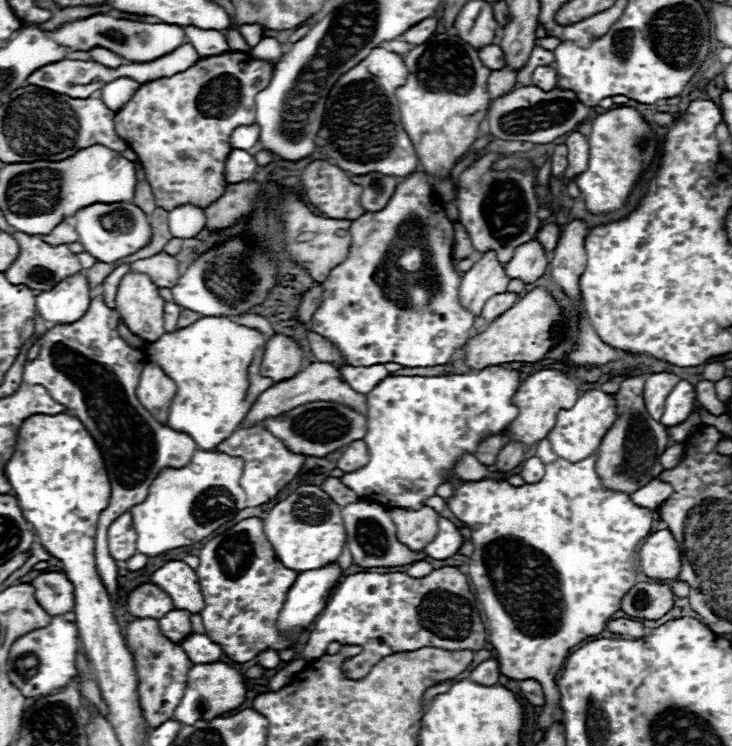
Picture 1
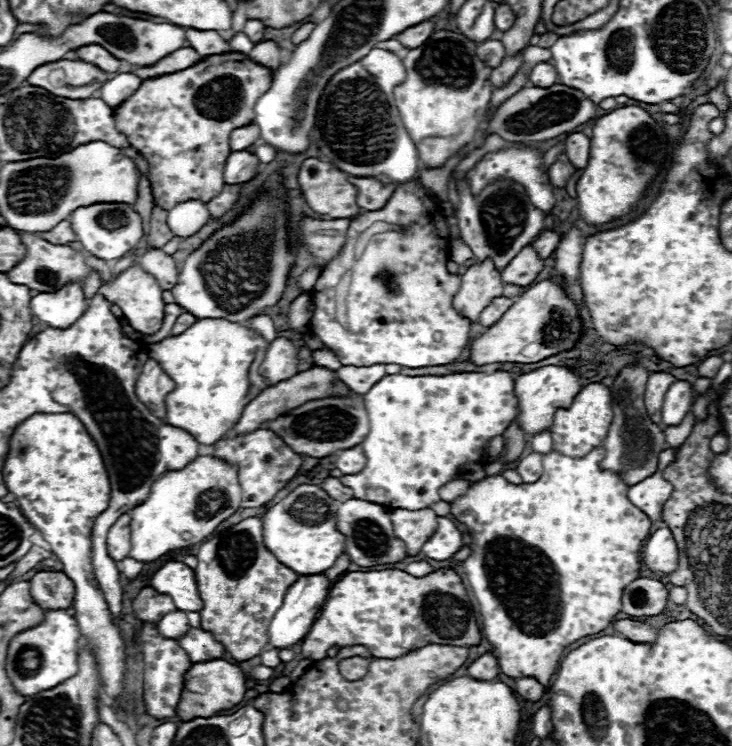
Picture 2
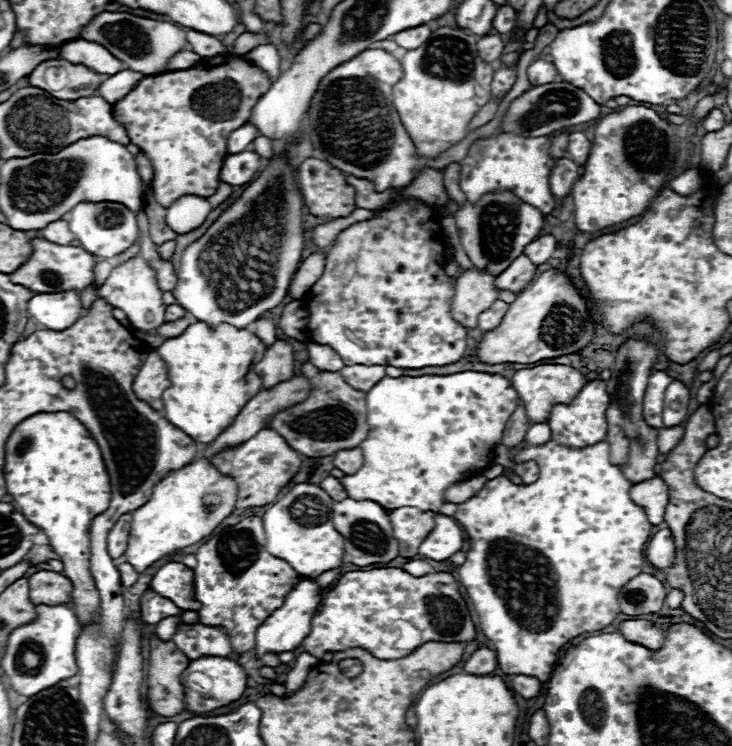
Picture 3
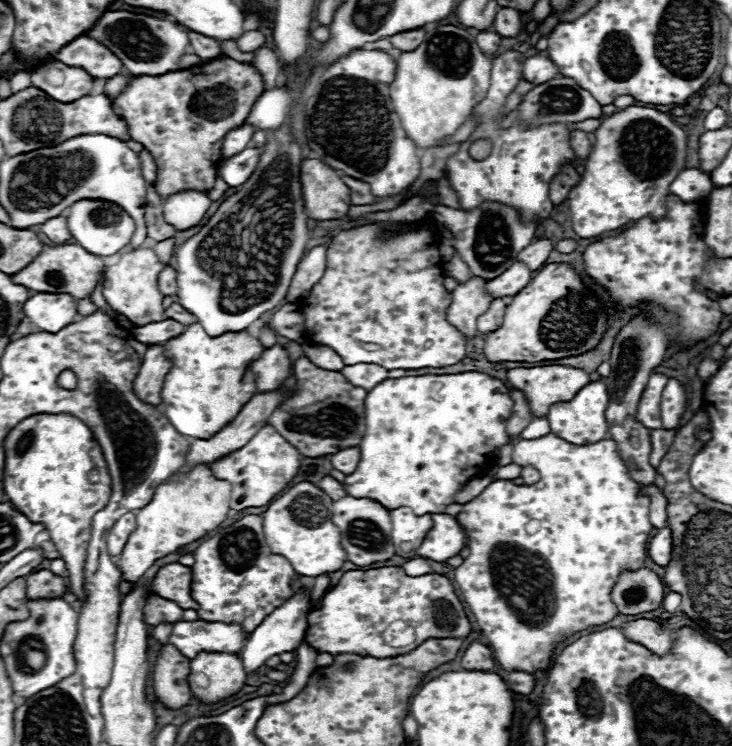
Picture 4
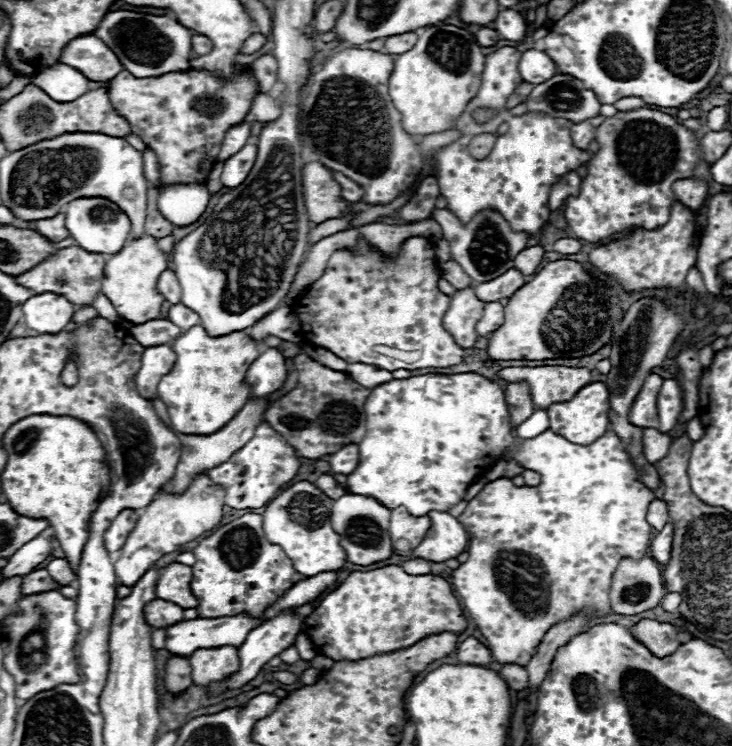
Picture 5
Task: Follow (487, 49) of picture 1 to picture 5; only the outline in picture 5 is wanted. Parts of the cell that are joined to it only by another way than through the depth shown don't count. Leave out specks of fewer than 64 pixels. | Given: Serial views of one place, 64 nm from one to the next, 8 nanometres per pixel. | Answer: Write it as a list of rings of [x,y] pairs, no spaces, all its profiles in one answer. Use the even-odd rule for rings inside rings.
[[[482,26],[482,28],[476,32],[476,40],[480,42],[480,46],[494,46],[494,44],[500,40],[500,36],[496,34],[494,28]]]

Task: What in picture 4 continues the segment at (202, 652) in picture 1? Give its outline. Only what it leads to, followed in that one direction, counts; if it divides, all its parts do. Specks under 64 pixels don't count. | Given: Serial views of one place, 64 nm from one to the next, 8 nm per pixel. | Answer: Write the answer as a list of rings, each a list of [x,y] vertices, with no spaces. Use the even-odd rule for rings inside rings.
[[[176,622],[172,626],[168,644],[172,644],[186,658],[198,652],[238,652],[246,642],[246,632],[240,624],[226,622]]]

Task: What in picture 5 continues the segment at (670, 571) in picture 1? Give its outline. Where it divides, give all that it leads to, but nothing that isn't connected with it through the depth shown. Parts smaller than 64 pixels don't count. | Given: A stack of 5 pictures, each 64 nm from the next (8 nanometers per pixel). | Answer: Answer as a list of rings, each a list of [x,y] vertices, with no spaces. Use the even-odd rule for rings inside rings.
[[[668,522],[660,532],[650,542],[650,556],[658,564],[666,564],[670,560],[670,550],[672,550],[672,536],[674,536],[674,526]]]

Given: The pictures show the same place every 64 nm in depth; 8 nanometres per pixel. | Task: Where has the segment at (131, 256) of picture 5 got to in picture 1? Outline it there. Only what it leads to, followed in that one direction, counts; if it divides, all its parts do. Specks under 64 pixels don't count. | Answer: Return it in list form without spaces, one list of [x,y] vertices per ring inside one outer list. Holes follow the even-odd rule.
[[[128,272],[116,290],[116,310],[126,326],[148,342],[164,334],[164,300],[150,276]]]

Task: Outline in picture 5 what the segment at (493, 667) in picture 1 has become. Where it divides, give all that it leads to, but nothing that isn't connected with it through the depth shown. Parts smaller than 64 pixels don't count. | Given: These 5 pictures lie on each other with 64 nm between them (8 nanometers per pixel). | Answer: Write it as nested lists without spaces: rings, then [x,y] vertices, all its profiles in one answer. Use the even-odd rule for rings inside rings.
[[[472,636],[466,638],[464,642],[460,642],[458,648],[456,648],[456,652],[458,652],[458,660],[464,662],[464,664],[488,666],[490,660],[492,660],[490,650],[482,642],[478,642],[476,638],[472,638]]]

